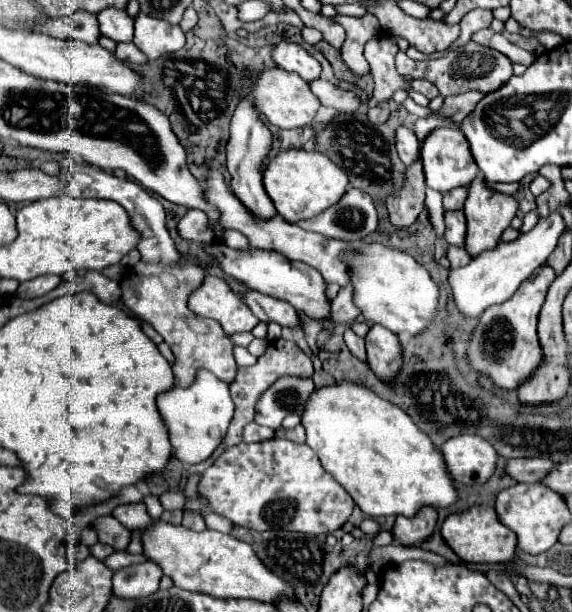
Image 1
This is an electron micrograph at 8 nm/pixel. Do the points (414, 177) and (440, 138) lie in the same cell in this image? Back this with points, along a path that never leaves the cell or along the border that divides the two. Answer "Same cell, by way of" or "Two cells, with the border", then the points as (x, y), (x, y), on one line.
Two cells, with the border (419, 159), (422, 161), (423, 164), (424, 174), (426, 177), (426, 186)

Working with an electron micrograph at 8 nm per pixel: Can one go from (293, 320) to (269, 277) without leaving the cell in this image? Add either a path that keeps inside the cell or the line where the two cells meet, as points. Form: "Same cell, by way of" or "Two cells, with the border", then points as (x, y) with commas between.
Two cells, with the border (248, 288), (287, 301), (298, 312)

